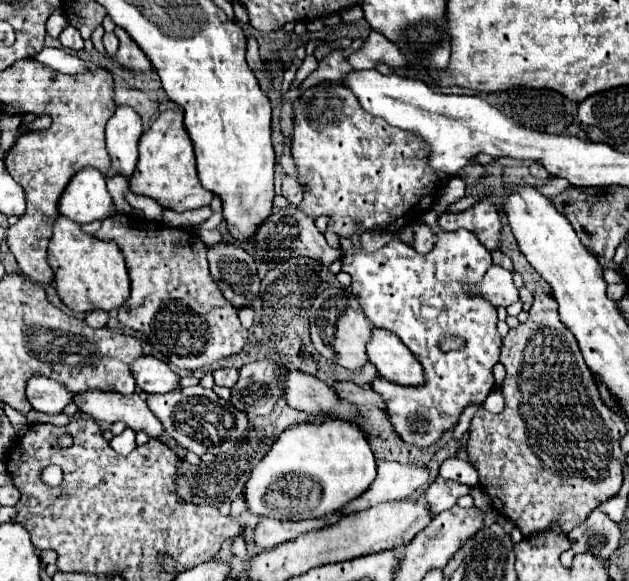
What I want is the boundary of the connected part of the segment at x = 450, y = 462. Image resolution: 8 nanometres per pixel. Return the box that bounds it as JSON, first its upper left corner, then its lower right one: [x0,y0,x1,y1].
[439,457,477,485]

